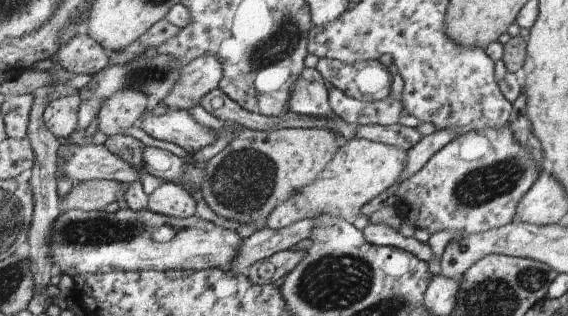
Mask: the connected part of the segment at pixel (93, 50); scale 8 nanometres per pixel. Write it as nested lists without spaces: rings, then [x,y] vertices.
[[[86,31],[75,35],[58,51],[57,63],[75,74],[100,73],[109,66],[109,55],[104,46]]]

